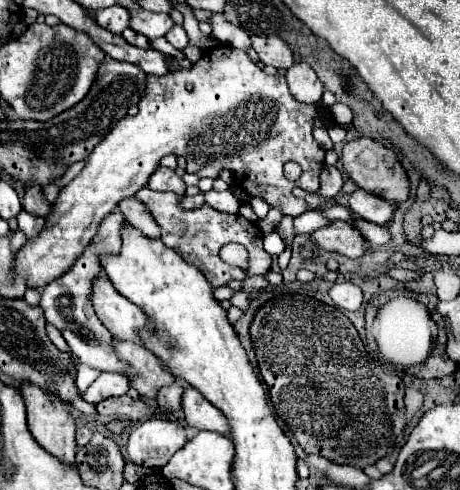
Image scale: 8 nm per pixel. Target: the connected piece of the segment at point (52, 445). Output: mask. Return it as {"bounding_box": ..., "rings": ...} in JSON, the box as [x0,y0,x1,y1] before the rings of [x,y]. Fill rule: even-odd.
{"bounding_box":[21,383,75,463],"rings":[[[21,383],[21,395],[25,397],[27,405],[27,419],[29,419],[29,431],[35,437],[35,441],[47,449],[51,455],[59,457],[61,461],[75,463],[75,419],[71,417],[69,405],[61,403],[57,395],[49,395],[49,391],[41,391],[41,387],[33,387],[33,383]]]}

